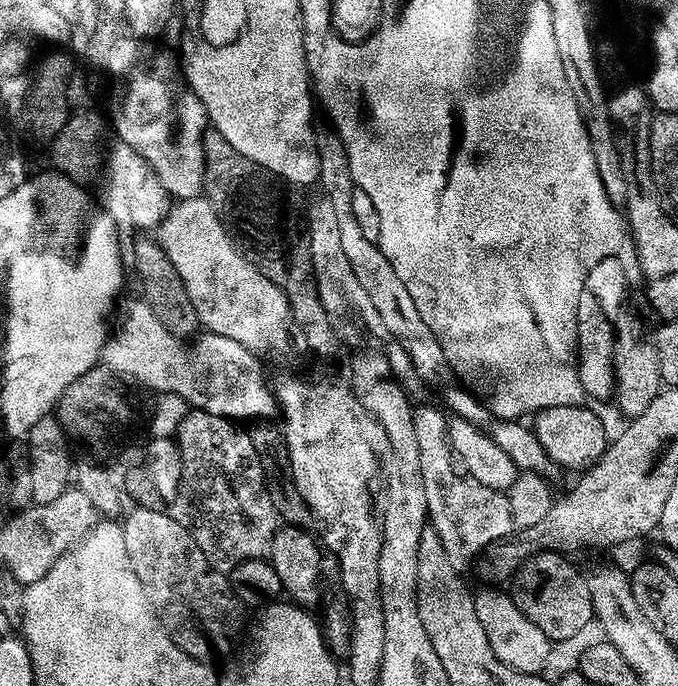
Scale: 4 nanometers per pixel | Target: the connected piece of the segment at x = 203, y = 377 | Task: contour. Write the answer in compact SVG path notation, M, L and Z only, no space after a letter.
M143 298L129 302L116 337L105 343L100 359L103 367L121 377L137 380L144 388L153 388L156 394L177 395L193 409L227 416L233 422L272 418L278 412L273 389L264 385L257 353L246 350L234 338L222 338L222 334L207 330L185 343L155 317Z

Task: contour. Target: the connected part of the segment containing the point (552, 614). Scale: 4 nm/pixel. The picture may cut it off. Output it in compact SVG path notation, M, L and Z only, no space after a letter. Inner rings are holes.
M540 552L528 559L511 581L510 595L522 614L542 630L549 640L559 642L576 636L588 623L593 623L591 592L586 576L571 564L567 555L559 552Z

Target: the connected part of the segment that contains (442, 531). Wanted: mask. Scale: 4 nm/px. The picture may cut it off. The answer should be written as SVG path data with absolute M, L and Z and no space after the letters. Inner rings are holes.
M417 407L412 414L414 435L418 437L418 458L422 462L422 486L426 490L428 524L438 534L438 538L442 538L446 554L457 565L463 566L467 560L475 561L489 544L513 535L514 525L510 514L512 502L503 491L488 488L464 474L456 476L457 465L448 442L448 420L445 413L441 412Z

